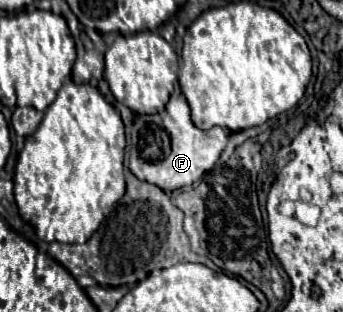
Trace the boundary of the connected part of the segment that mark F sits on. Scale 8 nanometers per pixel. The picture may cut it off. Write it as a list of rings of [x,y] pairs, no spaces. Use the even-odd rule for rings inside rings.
[[[171,94],[163,114],[163,128],[169,134],[169,146],[159,148],[159,146],[147,144],[141,148],[139,146],[131,148],[129,168],[139,180],[151,182],[165,192],[173,192],[177,188],[191,186],[193,182],[197,182],[207,170],[211,170],[217,164],[217,160],[227,144],[227,134],[221,126],[215,126],[211,130],[199,130],[193,124],[189,104],[183,94]],[[173,140],[177,140],[177,142],[173,142]]]

